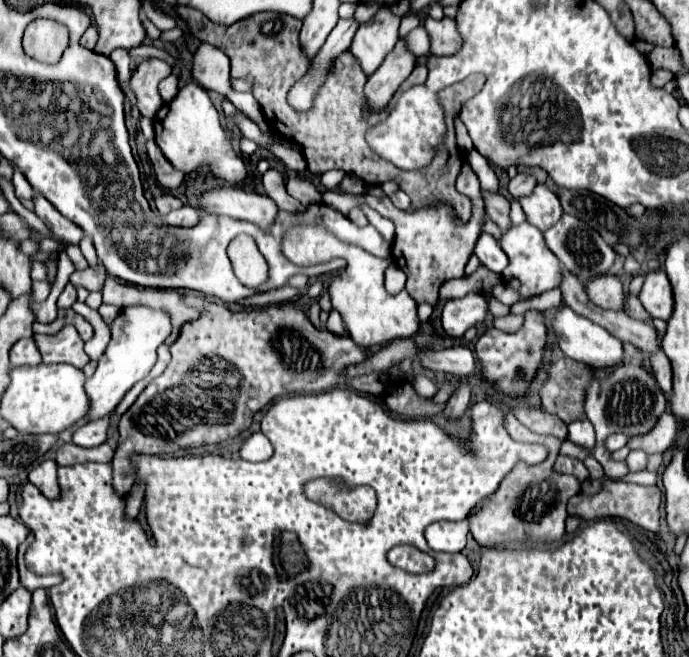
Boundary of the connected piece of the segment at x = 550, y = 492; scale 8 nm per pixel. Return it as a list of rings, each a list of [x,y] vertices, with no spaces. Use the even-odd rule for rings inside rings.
[[[504,411],[504,425],[508,429],[508,433],[530,433],[530,439],[522,439],[522,441],[538,441],[548,445],[550,455],[544,463],[540,465],[516,465],[500,483],[498,491],[492,493],[490,497],[486,497],[478,511],[470,515],[470,533],[472,537],[484,545],[506,545],[512,541],[526,541],[526,539],[542,539],[542,541],[556,541],[564,537],[564,523],[568,517],[566,505],[568,499],[580,493],[582,481],[578,481],[572,475],[562,475],[558,471],[554,471],[554,461],[560,455],[560,445],[564,443],[562,439],[554,437],[554,435],[536,435],[532,431],[528,431],[524,425],[520,425],[520,421],[516,419],[516,415],[512,411]]]

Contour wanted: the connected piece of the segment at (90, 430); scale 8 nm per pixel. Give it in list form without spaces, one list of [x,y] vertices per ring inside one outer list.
[[[100,419],[100,423],[86,423],[84,427],[78,427],[72,441],[80,447],[98,447],[106,441],[106,429],[108,419]]]

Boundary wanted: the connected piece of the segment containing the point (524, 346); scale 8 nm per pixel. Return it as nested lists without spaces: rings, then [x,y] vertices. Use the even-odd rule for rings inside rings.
[[[526,311],[526,321],[516,333],[504,333],[496,327],[490,327],[476,341],[476,355],[480,359],[482,377],[488,381],[496,381],[496,385],[508,393],[510,397],[522,397],[540,369],[542,355],[546,347],[546,325],[538,311]]]

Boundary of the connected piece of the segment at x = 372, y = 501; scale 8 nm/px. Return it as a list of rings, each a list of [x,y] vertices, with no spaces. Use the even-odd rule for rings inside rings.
[[[326,479],[308,483],[306,495],[310,499],[322,499],[332,507],[344,521],[368,523],[376,509],[376,493],[372,487],[360,487],[356,491],[336,491]]]

